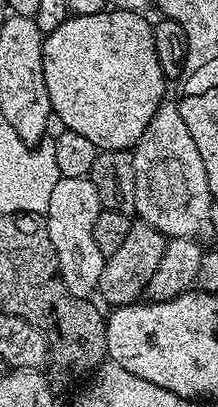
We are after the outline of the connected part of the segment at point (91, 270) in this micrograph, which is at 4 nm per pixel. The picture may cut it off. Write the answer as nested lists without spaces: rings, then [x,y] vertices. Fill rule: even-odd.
[[[90,177],[59,178],[49,196],[45,221],[54,251],[58,254],[59,274],[73,296],[78,298],[92,297],[98,291],[106,255],[97,247],[92,230],[101,210],[100,197]]]

